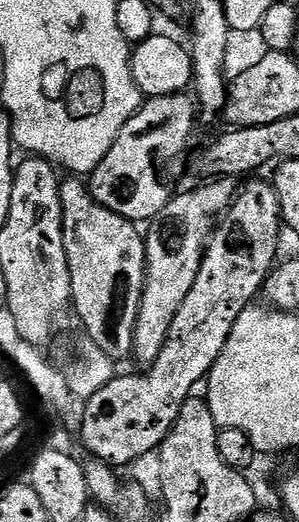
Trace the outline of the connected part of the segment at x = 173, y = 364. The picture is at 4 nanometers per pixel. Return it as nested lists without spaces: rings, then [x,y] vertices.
[[[260,178],[249,179],[249,184],[237,191],[232,207],[224,213],[213,231],[204,249],[204,261],[198,270],[198,278],[194,278],[194,286],[190,286],[190,294],[186,294],[186,302],[182,302],[182,310],[178,310],[174,326],[170,326],[170,334],[155,364],[145,371],[148,372],[145,376],[116,374],[86,401],[84,421],[80,424],[78,435],[89,457],[109,466],[121,466],[132,464],[151,452],[153,455],[170,434],[174,422],[178,422],[178,414],[182,414],[182,406],[195,393],[192,391],[196,383],[199,380],[201,383],[212,371],[222,346],[226,346],[226,338],[230,338],[230,330],[234,330],[234,322],[238,322],[238,314],[250,307],[255,296],[261,295],[264,281],[277,263],[276,251],[280,248],[282,217],[275,187],[269,181],[267,184],[264,180],[256,179]]]

